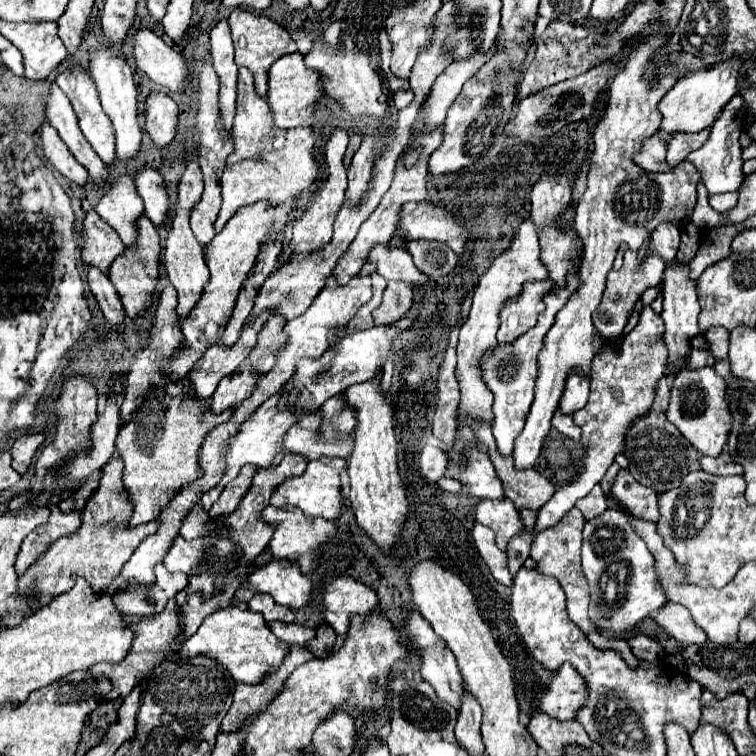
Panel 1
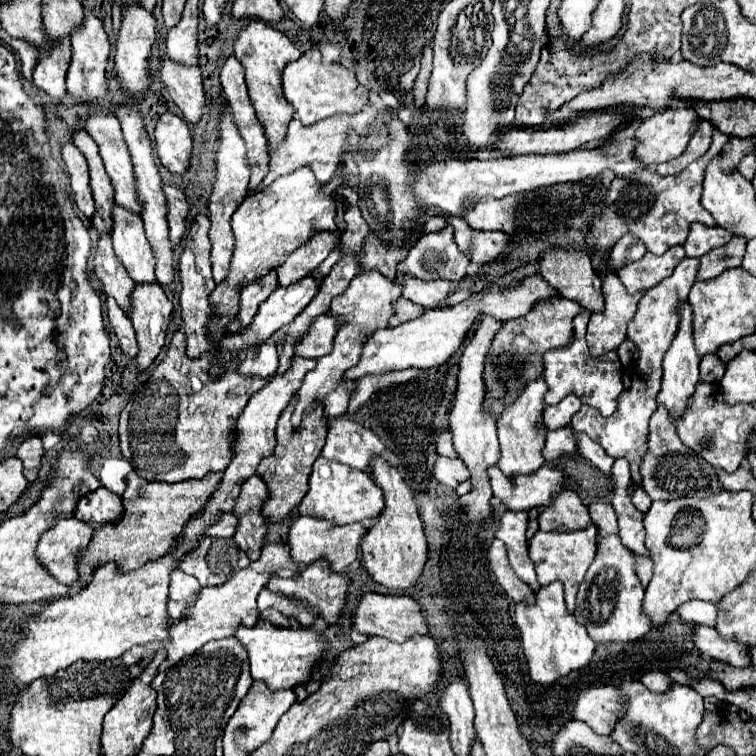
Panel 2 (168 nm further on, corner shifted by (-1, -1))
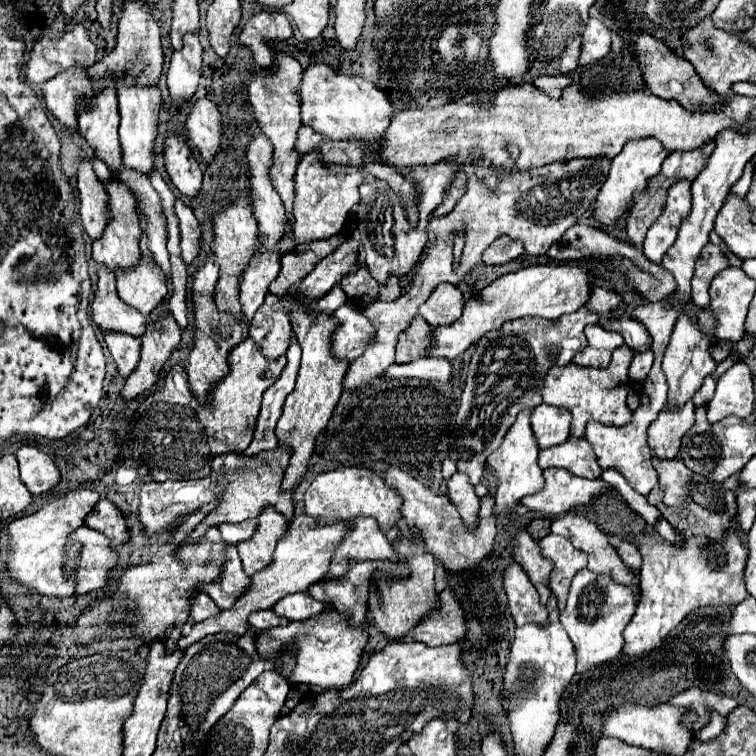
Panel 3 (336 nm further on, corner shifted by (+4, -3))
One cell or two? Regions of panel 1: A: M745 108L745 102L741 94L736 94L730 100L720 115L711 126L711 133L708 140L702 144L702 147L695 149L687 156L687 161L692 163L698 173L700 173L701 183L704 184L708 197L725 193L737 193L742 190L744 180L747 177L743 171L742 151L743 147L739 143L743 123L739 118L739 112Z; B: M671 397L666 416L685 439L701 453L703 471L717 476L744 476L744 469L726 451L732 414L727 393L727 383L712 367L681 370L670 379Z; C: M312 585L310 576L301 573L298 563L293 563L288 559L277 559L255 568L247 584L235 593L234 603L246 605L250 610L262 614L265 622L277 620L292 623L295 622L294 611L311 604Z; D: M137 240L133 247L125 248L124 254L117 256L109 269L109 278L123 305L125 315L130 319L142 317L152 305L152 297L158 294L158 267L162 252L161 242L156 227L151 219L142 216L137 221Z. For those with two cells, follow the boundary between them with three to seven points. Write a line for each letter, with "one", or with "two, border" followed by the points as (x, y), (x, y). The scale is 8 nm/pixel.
A: one
B: two, border (725, 451), (717, 457), (701, 456)
C: two, border (245, 604), (258, 592), (264, 592), (269, 594), (279, 604), (287, 606), (293, 611)
D: one

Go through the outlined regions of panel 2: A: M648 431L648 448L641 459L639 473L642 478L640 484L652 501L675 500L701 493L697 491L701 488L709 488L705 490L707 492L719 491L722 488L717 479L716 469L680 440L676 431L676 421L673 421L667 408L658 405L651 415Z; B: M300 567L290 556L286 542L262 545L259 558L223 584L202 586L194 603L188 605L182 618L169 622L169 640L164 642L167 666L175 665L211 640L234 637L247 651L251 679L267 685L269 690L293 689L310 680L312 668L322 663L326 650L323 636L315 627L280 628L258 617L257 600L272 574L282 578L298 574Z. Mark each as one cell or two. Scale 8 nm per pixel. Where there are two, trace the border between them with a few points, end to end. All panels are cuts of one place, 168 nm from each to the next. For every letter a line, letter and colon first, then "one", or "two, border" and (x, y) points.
A: one
B: two, border (258, 617), (251, 626), (241, 624), (231, 634), (232, 636)

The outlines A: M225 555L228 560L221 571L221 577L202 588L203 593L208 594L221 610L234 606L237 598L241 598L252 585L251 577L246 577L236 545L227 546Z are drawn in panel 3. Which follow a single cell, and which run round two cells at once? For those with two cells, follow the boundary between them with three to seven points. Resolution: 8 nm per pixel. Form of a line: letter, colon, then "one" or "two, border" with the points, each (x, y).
A: one

